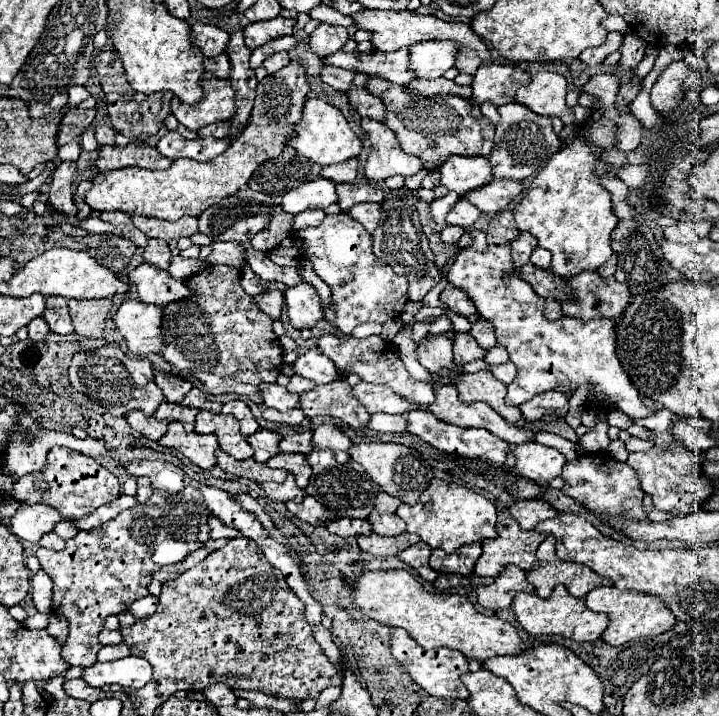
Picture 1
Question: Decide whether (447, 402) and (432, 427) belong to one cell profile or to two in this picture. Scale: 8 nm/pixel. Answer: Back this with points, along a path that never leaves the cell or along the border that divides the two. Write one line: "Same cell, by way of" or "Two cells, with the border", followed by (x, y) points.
Two cells, with the border (427, 409), (427, 411), (432, 412), (440, 420), (464, 428), (472, 427), (488, 430), (488, 432), (509, 443)

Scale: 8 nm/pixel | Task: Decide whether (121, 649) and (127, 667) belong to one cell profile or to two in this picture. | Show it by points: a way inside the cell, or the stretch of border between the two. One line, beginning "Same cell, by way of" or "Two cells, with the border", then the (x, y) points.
Two cells, with the border (97, 661), (101, 663), (110, 663), (114, 662), (114, 660), (121, 660), (122, 658), (127, 658), (131, 655)

